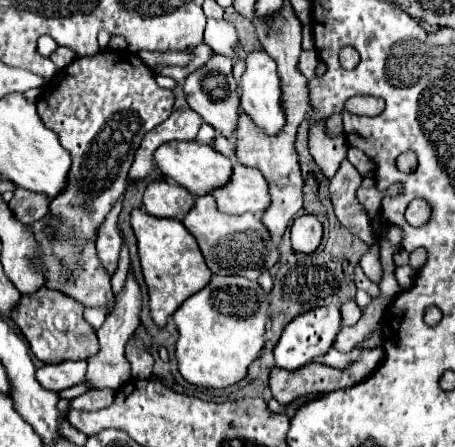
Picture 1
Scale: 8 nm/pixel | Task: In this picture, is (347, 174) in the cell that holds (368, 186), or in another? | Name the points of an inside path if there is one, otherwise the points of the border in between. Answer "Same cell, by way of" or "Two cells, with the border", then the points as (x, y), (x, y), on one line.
Two cells, with the border (363, 178), (362, 183), (360, 184), (358, 191), (356, 192), (356, 196), (357, 199), (360, 201), (360, 204), (366, 210), (369, 218), (373, 220)

